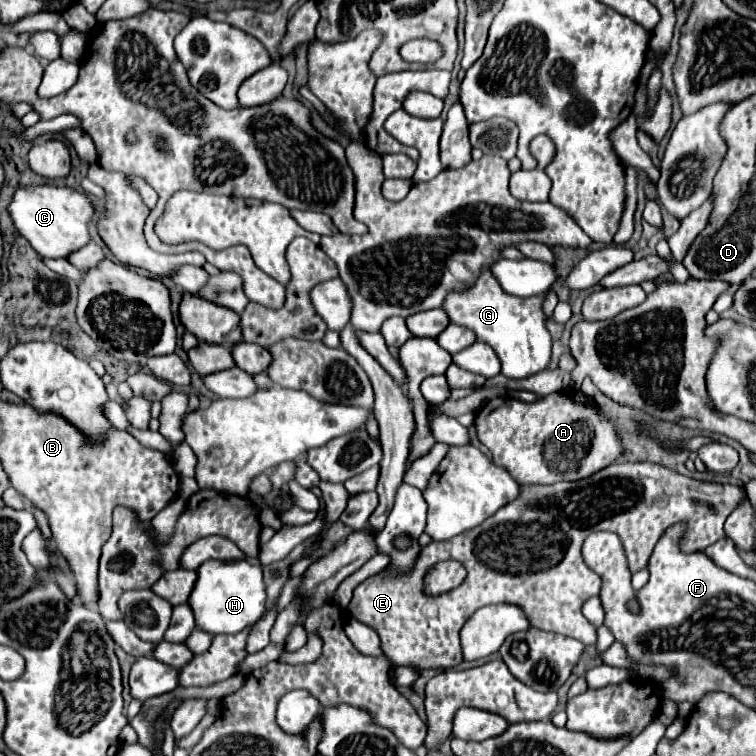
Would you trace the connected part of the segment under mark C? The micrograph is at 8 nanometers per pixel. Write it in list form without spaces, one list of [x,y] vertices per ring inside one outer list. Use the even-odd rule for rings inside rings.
[[[39,186],[35,190],[21,188],[11,202],[11,218],[19,228],[21,236],[25,236],[31,246],[37,250],[41,258],[67,258],[75,250],[83,248],[89,236],[89,220],[93,218],[95,208],[89,194],[73,190],[73,188],[59,188],[59,186]]]

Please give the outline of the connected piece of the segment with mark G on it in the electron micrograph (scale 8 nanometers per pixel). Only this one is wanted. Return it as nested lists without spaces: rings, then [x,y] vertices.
[[[485,268],[483,274],[479,276],[479,280],[465,292],[451,292],[451,296],[447,296],[443,308],[447,308],[447,316],[451,316],[451,322],[455,324],[463,324],[467,328],[471,328],[477,334],[479,342],[491,344],[491,348],[497,352],[499,360],[501,360],[501,374],[505,378],[529,378],[541,370],[545,370],[551,362],[551,334],[545,326],[547,318],[541,310],[541,302],[543,302],[543,294],[539,296],[531,296],[527,300],[519,300],[517,296],[507,296],[493,280],[491,270]]]

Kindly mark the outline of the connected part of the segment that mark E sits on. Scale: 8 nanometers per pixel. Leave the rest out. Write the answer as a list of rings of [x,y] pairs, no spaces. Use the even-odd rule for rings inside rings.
[[[651,462],[611,464],[595,472],[593,476],[577,482],[559,482],[551,486],[523,486],[523,496],[519,496],[519,500],[513,500],[511,504],[501,508],[495,516],[487,518],[481,526],[469,532],[463,532],[451,540],[431,542],[429,546],[425,546],[411,574],[395,576],[395,574],[383,572],[361,582],[353,590],[353,600],[347,606],[347,612],[355,620],[367,624],[379,634],[381,650],[393,662],[393,666],[413,666],[419,670],[447,670],[447,668],[459,666],[463,662],[459,630],[473,616],[475,610],[487,604],[501,604],[501,602],[519,606],[533,628],[557,632],[557,634],[575,638],[585,646],[595,646],[597,628],[583,618],[581,606],[583,606],[583,600],[587,600],[587,596],[599,594],[601,578],[599,574],[589,572],[589,568],[583,562],[581,546],[585,538],[597,530],[615,532],[621,538],[629,570],[639,572],[647,566],[659,536],[675,522],[683,520],[689,524],[683,536],[685,552],[705,550],[707,546],[723,538],[725,536],[723,522],[737,508],[737,504],[743,502],[743,496],[745,492],[739,486],[699,482],[695,478],[681,476],[665,466],[651,464]],[[443,560],[461,562],[467,568],[467,580],[455,590],[429,596],[423,590],[423,580],[431,570],[431,566]],[[409,586],[415,590],[415,594],[411,596],[407,596]]]

